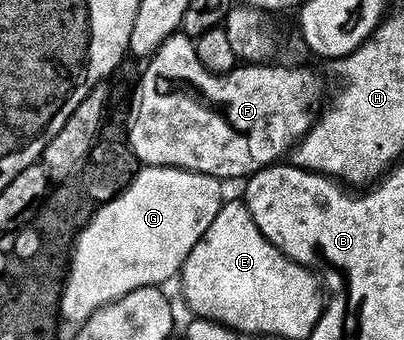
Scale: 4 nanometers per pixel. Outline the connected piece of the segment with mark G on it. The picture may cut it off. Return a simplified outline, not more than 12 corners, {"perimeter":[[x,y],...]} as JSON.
{"perimeter":[[144,166],[84,232],[65,321],[173,279],[226,199]]}

